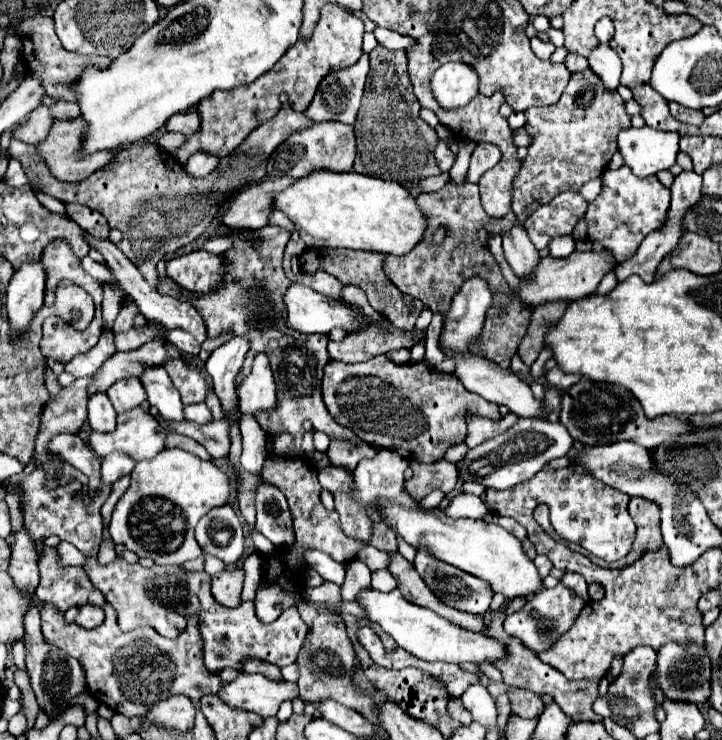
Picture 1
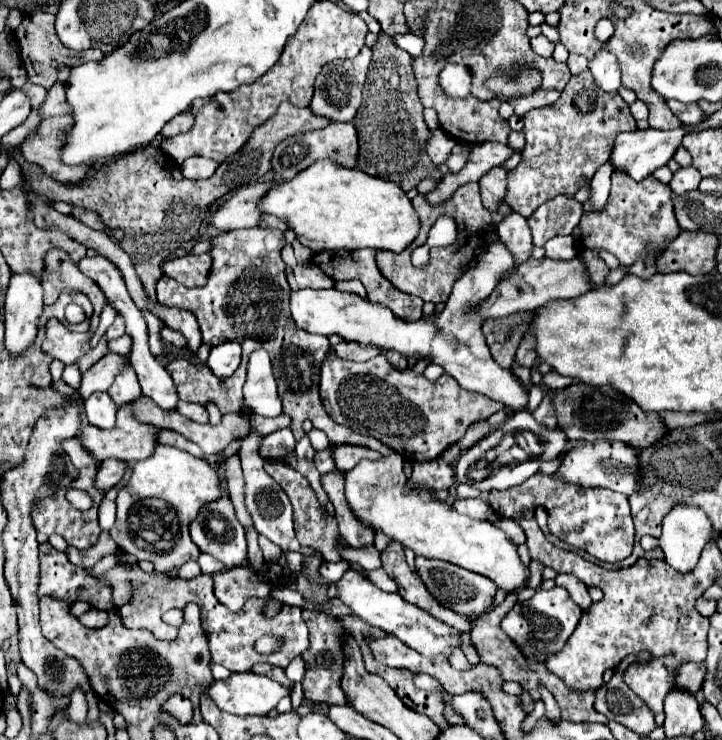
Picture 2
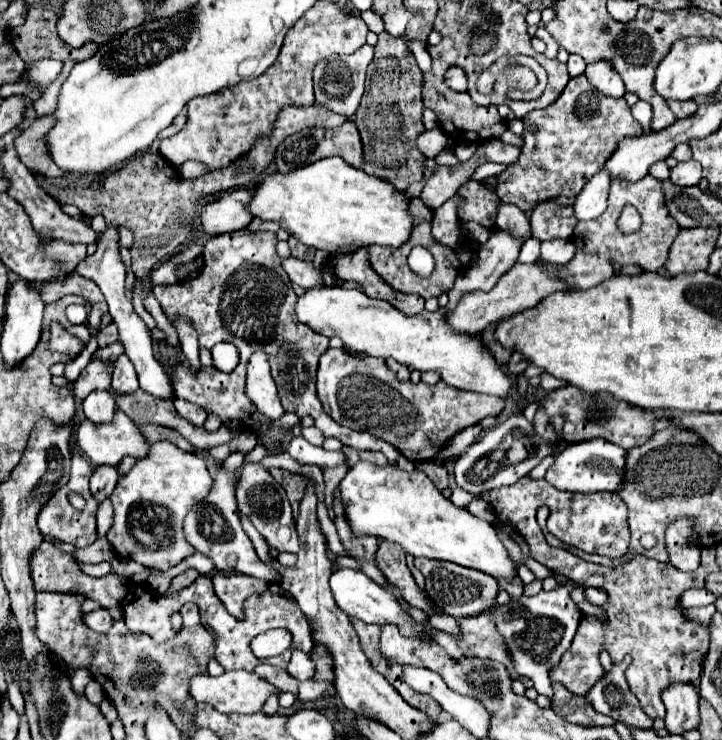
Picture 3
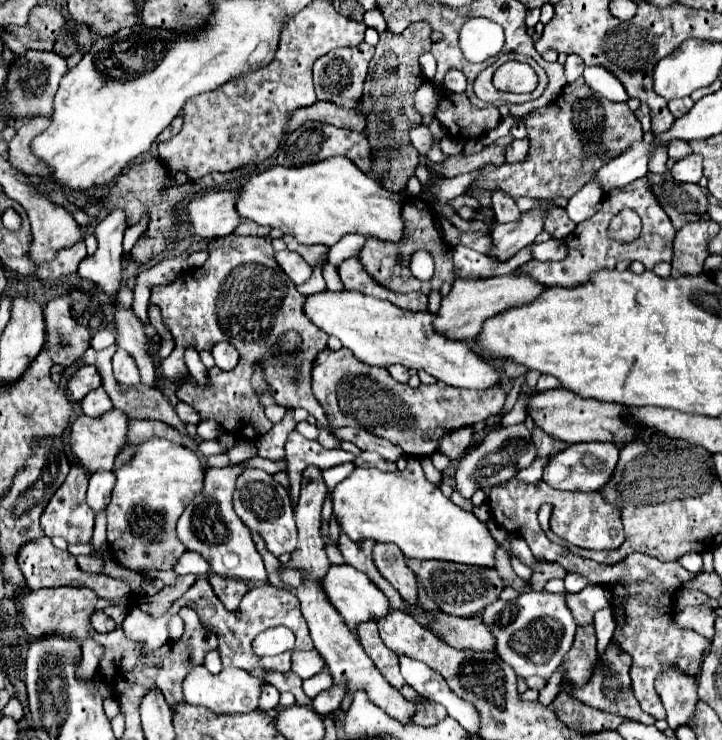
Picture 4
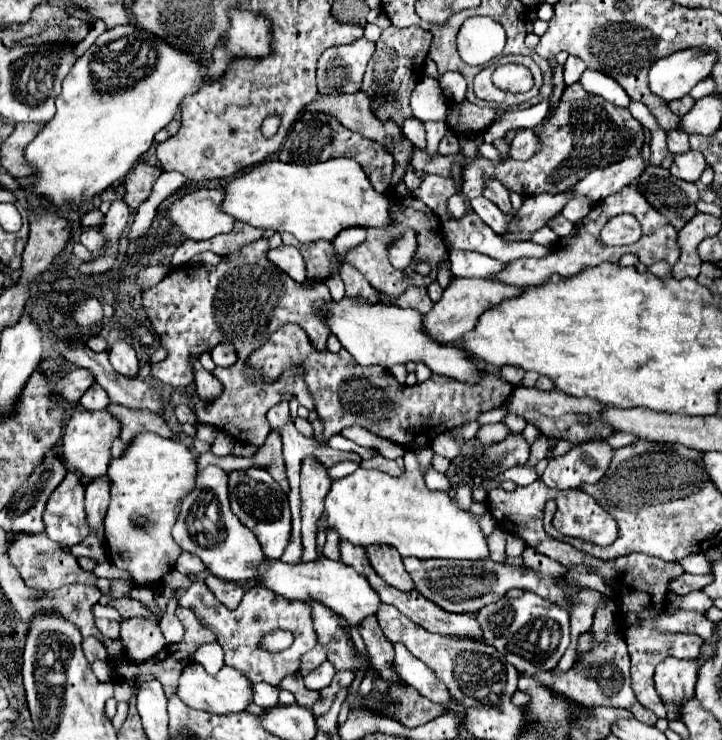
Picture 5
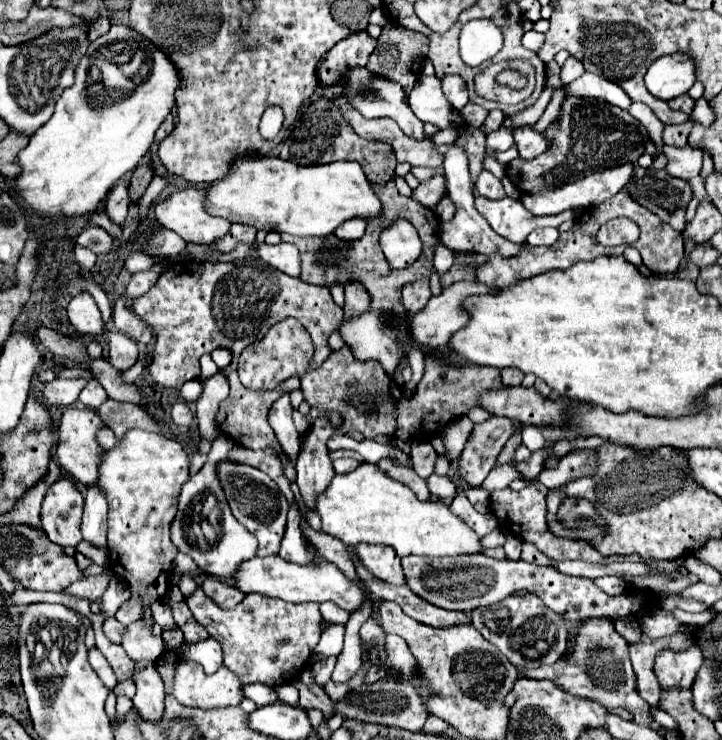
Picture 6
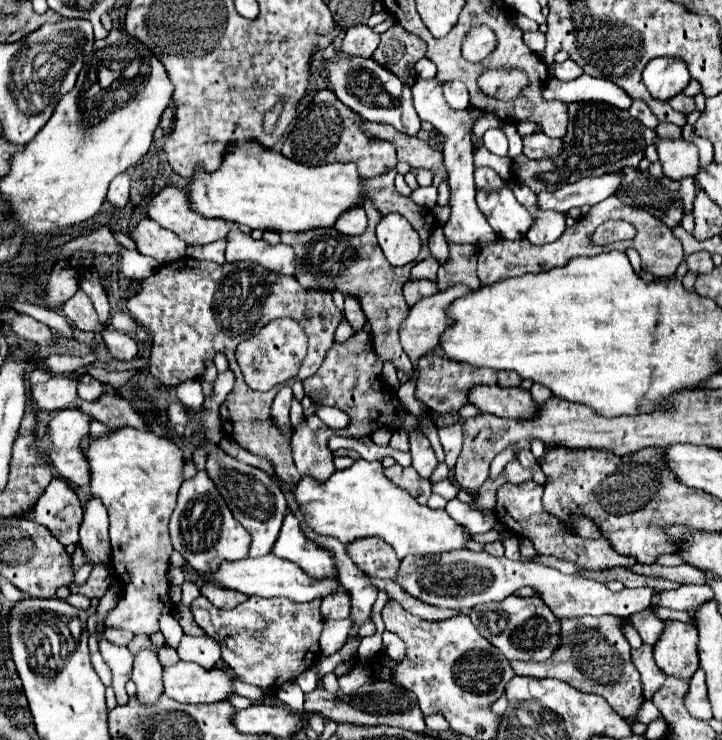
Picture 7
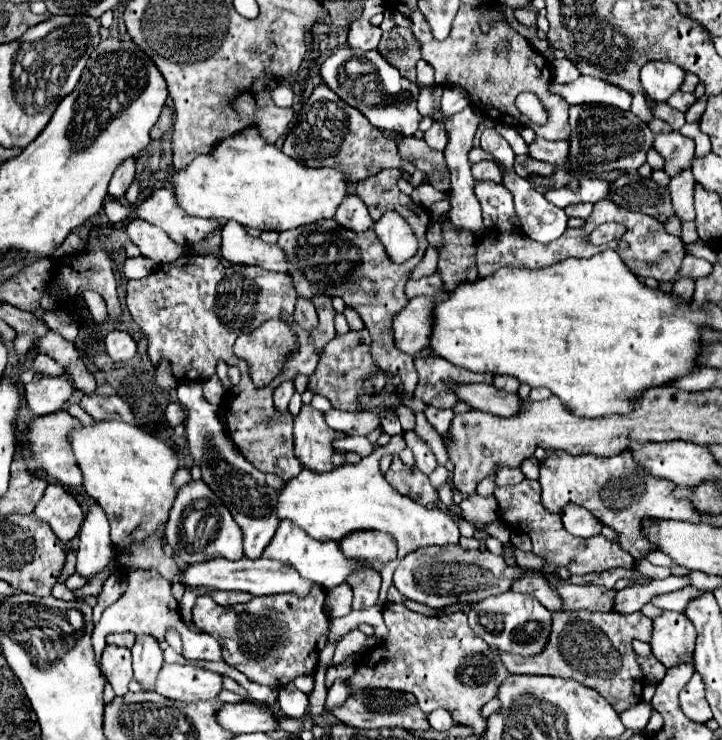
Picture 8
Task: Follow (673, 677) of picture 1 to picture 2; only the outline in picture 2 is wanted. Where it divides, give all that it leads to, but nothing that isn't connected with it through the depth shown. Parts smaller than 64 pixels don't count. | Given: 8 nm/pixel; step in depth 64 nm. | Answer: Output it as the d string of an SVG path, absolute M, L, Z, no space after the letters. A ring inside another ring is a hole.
M684 664L676 676L676 682L674 682L674 688L682 688L682 690L688 690L692 694L696 694L702 686L702 680L704 680L704 674L706 674L706 666L700 664Z

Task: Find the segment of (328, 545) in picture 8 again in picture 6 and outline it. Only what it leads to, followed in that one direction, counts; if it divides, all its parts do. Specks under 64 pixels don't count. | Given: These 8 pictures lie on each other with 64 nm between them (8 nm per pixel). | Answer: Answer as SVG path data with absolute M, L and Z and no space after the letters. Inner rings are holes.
M292 506L288 512L288 522L286 522L286 532L284 532L284 540L280 544L280 552L278 556L294 562L294 564L312 564L312 560L318 556L318 550L304 540L300 524L299 506Z

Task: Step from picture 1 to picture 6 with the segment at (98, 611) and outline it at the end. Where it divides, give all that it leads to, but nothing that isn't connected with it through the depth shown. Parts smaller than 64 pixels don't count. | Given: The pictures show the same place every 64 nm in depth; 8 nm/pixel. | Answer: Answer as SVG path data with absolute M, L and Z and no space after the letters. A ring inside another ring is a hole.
M108 618L108 620L104 622L104 634L106 634L108 640L114 642L114 644L120 644L120 642L122 642L124 632L126 632L126 626L120 624L116 618Z

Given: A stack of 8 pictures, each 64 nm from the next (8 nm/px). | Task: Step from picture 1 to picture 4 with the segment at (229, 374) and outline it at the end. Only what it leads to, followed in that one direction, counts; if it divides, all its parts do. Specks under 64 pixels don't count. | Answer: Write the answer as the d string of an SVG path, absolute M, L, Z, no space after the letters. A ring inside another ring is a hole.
M218 342L214 348L212 348L212 356L214 356L214 362L218 368L222 370L232 370L236 364L238 364L238 352L232 344L228 342Z

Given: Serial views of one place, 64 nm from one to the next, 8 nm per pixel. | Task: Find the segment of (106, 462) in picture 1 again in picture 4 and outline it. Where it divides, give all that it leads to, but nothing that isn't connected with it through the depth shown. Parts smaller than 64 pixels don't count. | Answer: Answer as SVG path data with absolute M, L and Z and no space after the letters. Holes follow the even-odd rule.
M100 470L100 472L94 472L90 476L90 484L88 484L88 496L86 496L86 502L88 506L98 514L98 512L104 512L108 502L110 502L110 492L114 488L114 474L112 472L106 472L106 470Z

